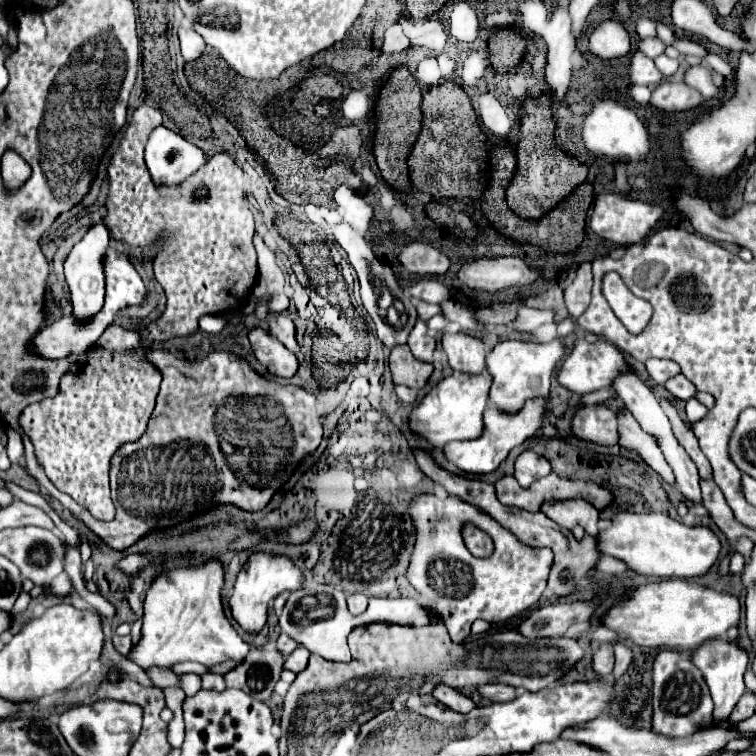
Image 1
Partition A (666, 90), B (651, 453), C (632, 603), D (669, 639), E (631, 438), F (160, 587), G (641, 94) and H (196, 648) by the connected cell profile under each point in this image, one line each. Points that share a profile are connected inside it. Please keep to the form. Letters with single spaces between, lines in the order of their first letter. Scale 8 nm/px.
A
B E
C D
F H
G

